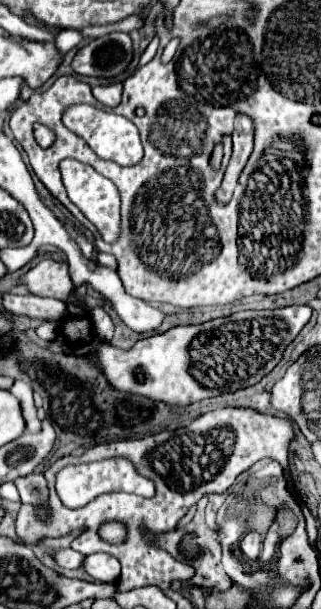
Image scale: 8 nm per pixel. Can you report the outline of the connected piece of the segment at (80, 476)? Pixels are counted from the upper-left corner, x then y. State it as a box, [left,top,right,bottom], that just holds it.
[55,457,156,509]

